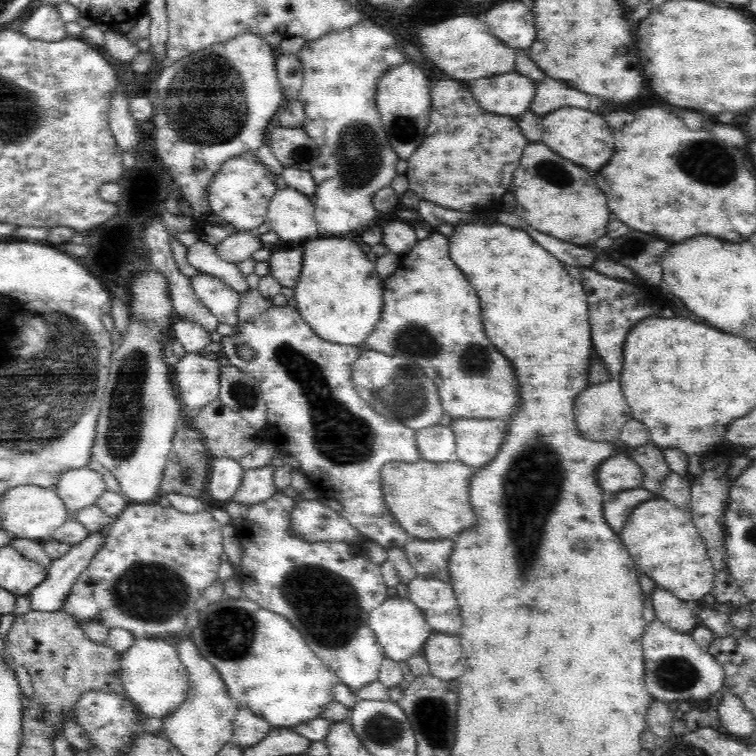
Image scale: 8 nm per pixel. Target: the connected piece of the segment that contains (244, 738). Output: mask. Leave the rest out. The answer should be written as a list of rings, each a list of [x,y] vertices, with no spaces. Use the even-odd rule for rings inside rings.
[[[240,707],[233,722],[233,737],[230,742],[240,747],[250,747],[260,740],[273,728],[267,720],[256,716],[249,708]]]

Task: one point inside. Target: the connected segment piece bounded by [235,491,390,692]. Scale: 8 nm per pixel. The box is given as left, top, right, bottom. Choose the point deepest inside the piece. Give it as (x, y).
(326, 589)

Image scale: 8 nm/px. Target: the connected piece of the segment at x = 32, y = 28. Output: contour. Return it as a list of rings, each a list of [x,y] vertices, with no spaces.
[[[45,5],[35,7],[20,32],[33,39],[59,41],[68,37],[65,26],[55,6]]]

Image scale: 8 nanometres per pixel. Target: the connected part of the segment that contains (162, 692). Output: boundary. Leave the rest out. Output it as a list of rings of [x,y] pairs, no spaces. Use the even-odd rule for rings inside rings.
[[[140,637],[121,653],[120,678],[129,700],[133,700],[139,710],[152,718],[163,718],[178,708],[189,693],[189,676],[186,667],[178,658],[172,640],[152,640]]]

